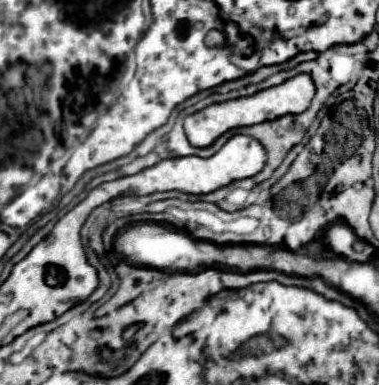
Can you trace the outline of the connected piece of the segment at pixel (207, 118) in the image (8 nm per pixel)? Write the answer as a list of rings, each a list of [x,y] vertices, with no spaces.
[[[297,74],[295,78],[289,78],[283,84],[261,90],[253,96],[237,98],[237,100],[229,100],[229,102],[221,102],[221,104],[211,104],[211,106],[187,116],[185,118],[185,134],[191,142],[191,146],[205,148],[205,146],[211,146],[223,132],[227,132],[231,128],[253,126],[253,124],[259,124],[265,120],[281,118],[285,114],[301,114],[309,108],[309,102],[313,100],[313,96],[315,96],[315,86],[313,86],[311,76]]]

